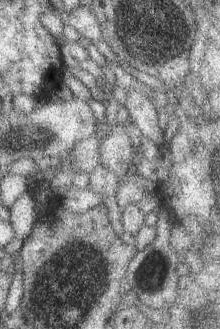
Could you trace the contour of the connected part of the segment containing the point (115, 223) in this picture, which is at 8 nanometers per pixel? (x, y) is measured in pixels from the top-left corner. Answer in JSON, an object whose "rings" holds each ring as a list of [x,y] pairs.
{"rings":[[[98,166],[89,173],[87,189],[102,198],[101,204],[106,208],[109,222],[113,232],[120,236],[124,232],[120,226],[121,210],[115,202],[115,191],[118,180],[110,170]]]}

